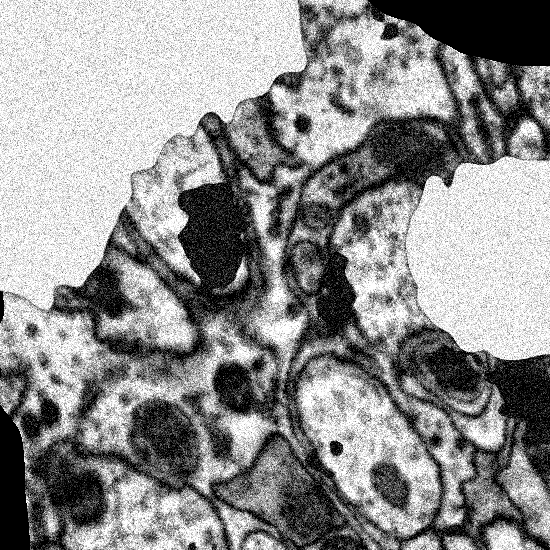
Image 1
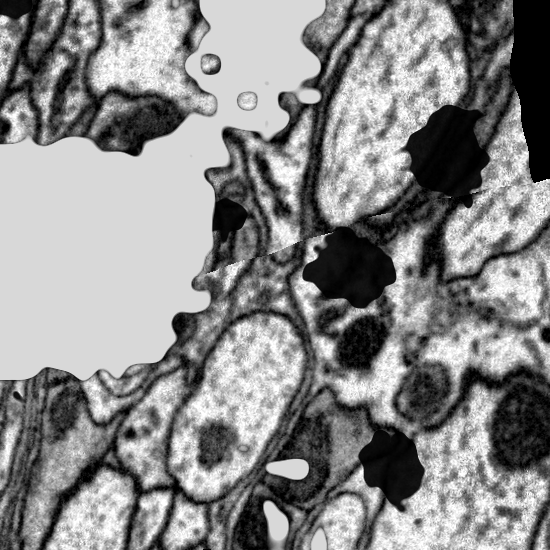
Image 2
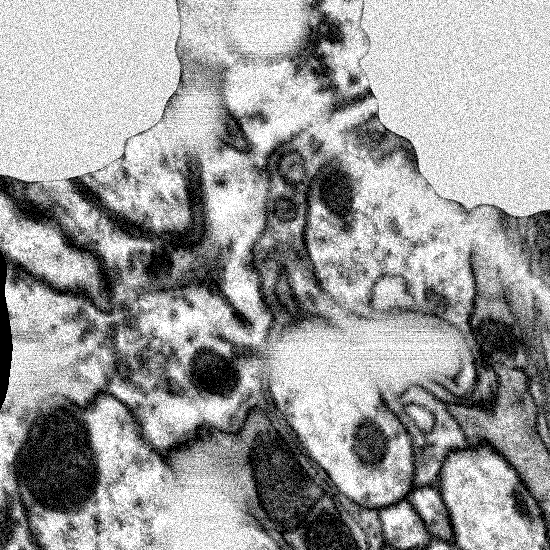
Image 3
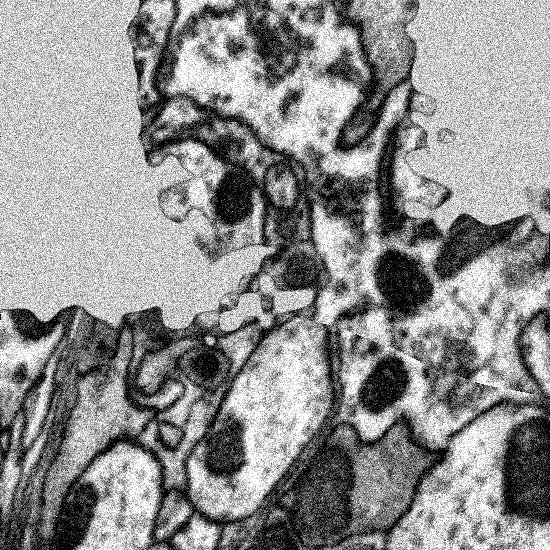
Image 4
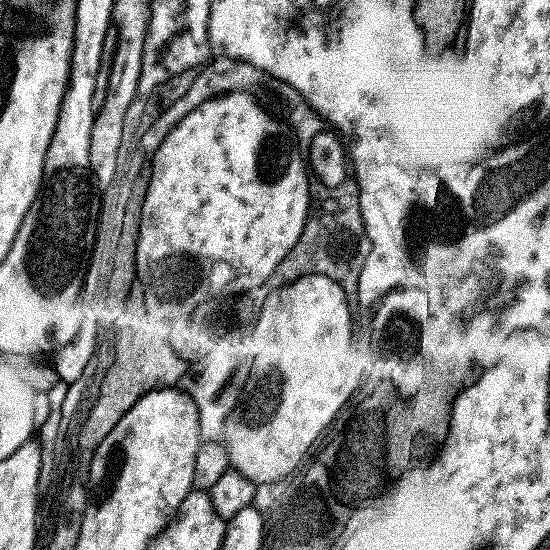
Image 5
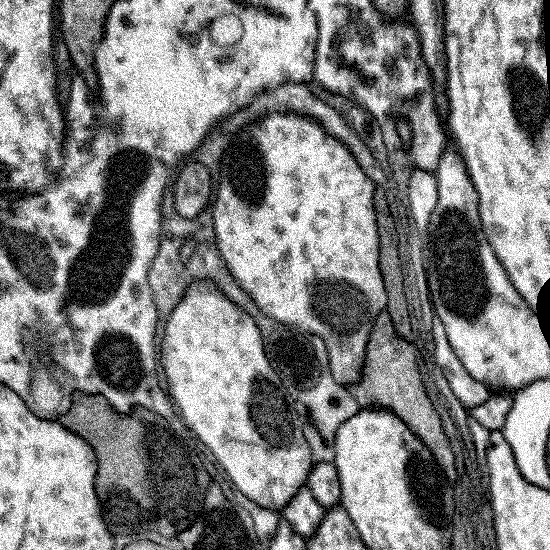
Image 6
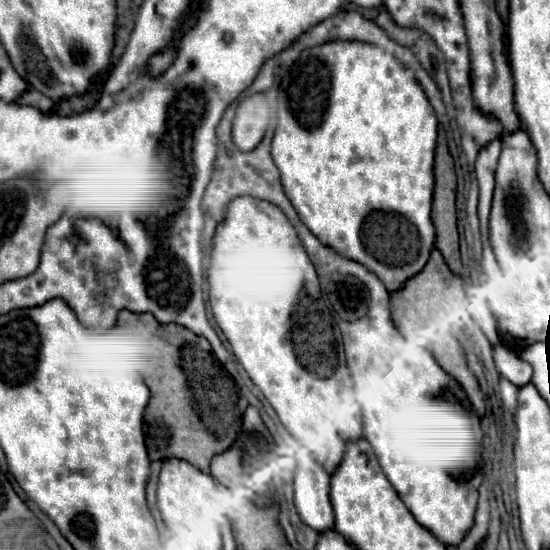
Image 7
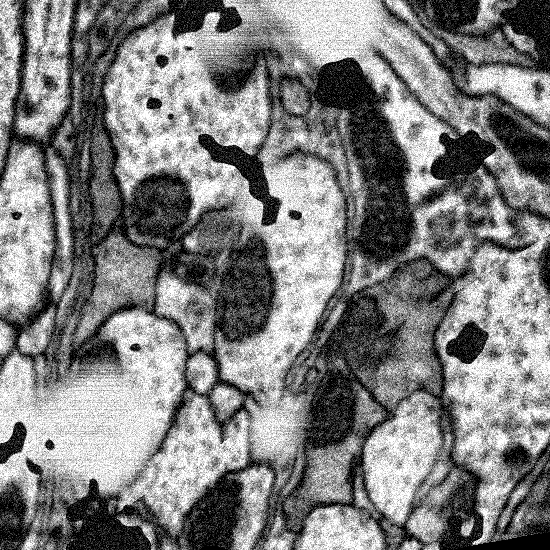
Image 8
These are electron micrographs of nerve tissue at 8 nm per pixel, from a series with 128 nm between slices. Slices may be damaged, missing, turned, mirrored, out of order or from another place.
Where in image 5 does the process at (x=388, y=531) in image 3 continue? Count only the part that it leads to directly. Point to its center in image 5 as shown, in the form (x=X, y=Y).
(x=233, y=492)

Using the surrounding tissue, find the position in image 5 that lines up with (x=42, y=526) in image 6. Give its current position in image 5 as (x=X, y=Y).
(x=501, y=462)

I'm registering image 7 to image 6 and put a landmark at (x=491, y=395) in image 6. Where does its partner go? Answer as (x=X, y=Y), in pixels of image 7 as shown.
(x=526, y=359)

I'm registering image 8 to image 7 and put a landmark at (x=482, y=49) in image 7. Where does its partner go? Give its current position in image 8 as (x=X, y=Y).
(x=53, y=36)

